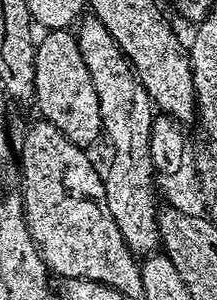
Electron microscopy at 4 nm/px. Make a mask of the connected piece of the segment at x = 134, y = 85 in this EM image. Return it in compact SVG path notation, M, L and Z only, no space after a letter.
M98 21L78 30L77 42L84 63L91 72L96 95L99 96L101 126L113 147L113 159L104 176L104 195L111 217L132 252L139 257L156 248L157 210L155 201L156 171L151 161L150 135L155 118L155 106L142 87L125 54Z

